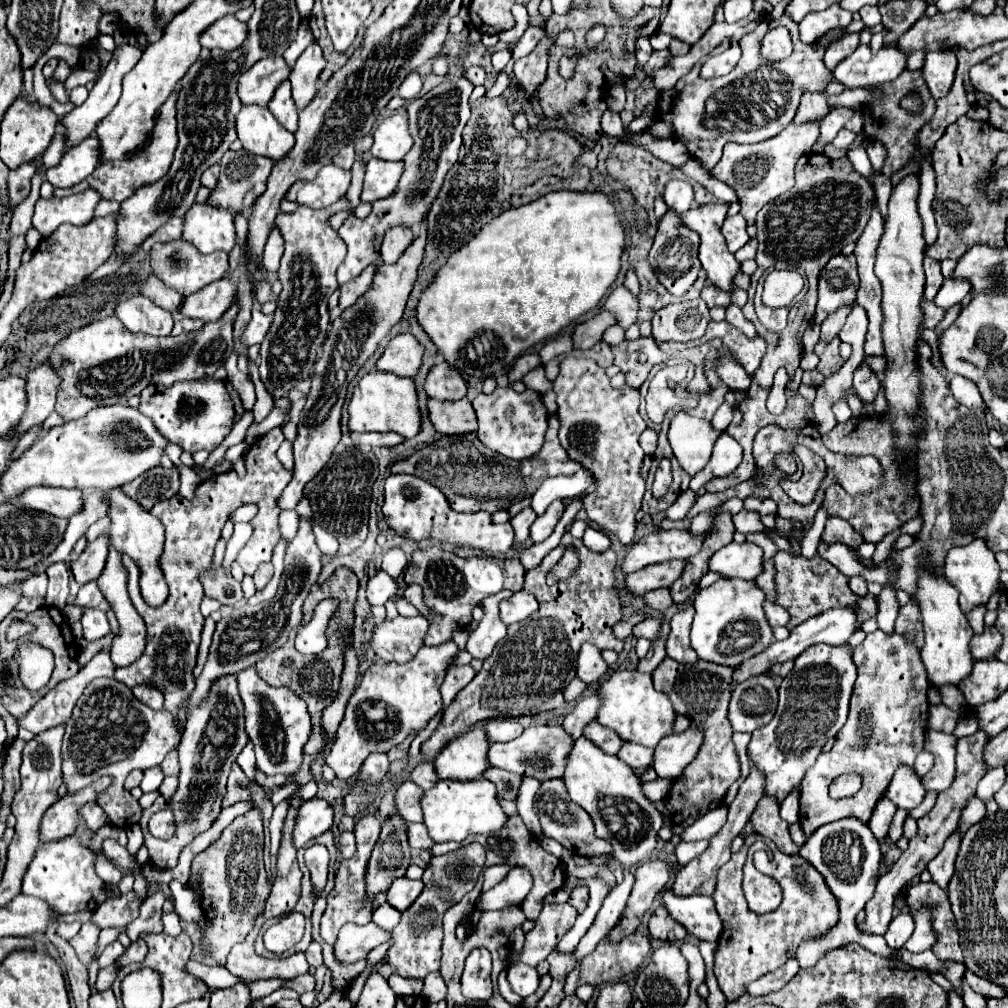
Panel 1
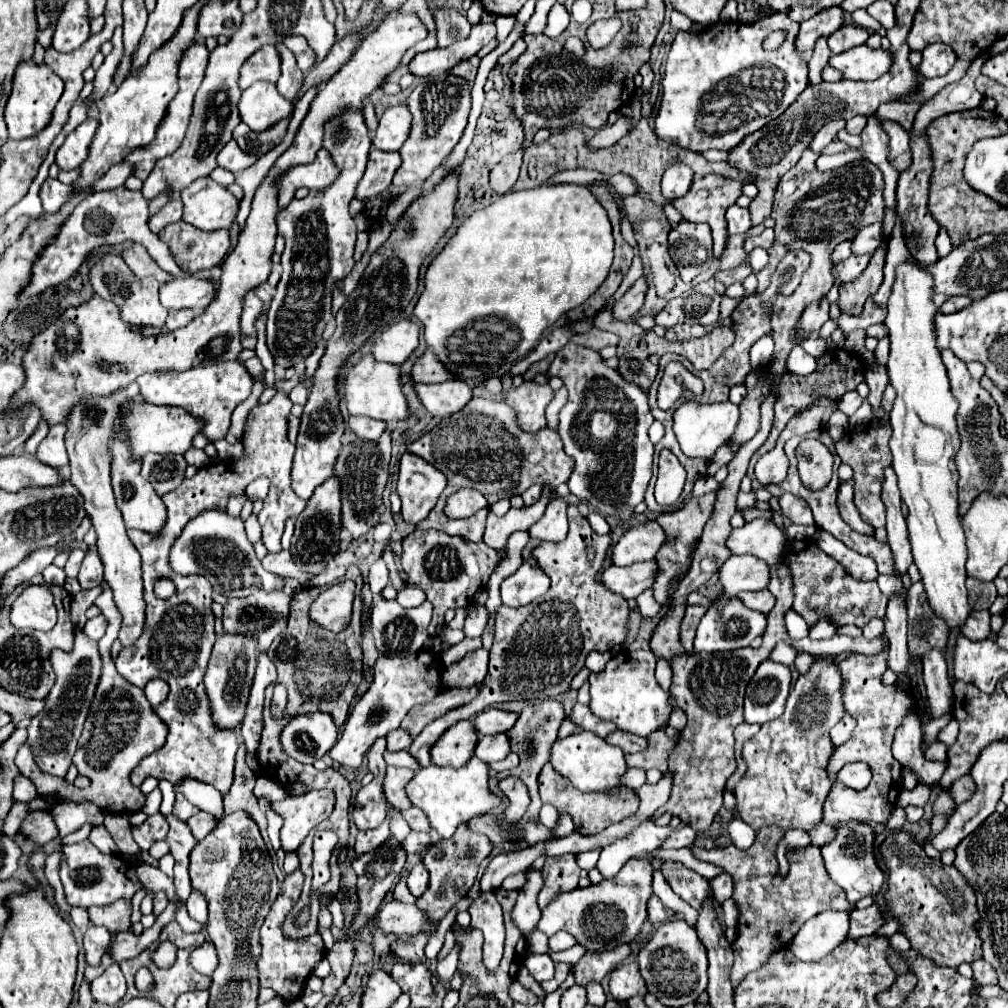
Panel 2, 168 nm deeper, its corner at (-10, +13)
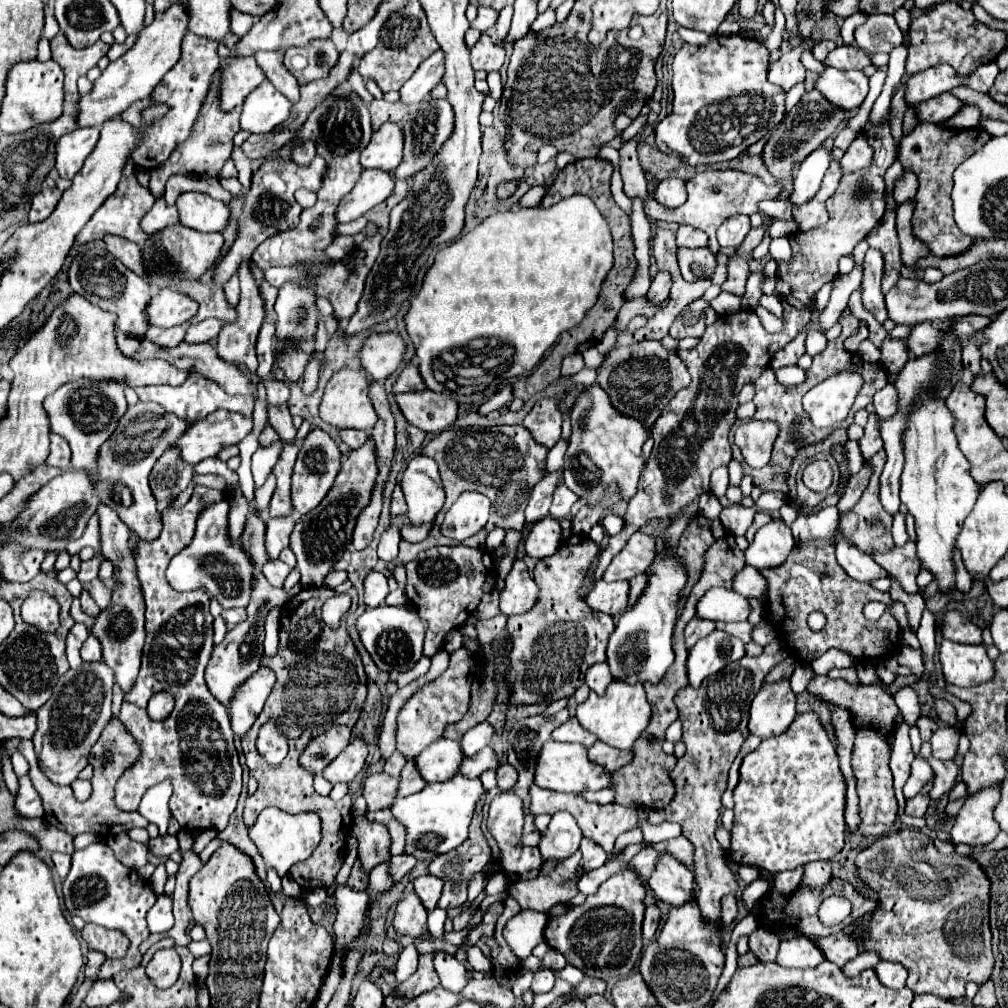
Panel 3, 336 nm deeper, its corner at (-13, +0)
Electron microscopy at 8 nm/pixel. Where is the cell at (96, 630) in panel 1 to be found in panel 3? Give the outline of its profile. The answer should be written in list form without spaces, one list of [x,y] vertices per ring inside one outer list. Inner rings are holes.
[[[93,634],[83,642],[81,658],[83,660],[101,660],[103,658],[103,654],[101,654],[101,642]]]

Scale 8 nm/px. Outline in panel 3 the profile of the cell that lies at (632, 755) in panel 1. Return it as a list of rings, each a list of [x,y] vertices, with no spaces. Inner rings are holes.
[[[597,740],[597,744],[593,744],[589,748],[589,758],[597,760],[597,764],[601,764],[601,766],[605,766],[605,768],[609,768],[613,772],[613,770],[619,770],[621,766],[629,764],[633,760],[633,752],[613,748],[613,746],[603,744],[601,740]]]

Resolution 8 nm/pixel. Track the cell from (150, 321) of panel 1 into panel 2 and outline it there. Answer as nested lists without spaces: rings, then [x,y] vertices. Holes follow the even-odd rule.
[[[98,251],[98,255],[94,255],[94,263],[88,271],[88,277],[90,277],[90,285],[94,289],[96,295],[100,295],[102,299],[106,301],[112,301],[120,307],[120,315],[122,315],[122,321],[130,323],[130,325],[136,325],[136,327],[162,327],[166,317],[168,317],[168,311],[160,305],[158,301],[158,289],[160,289],[160,283],[154,279],[154,277],[146,277],[146,279],[138,279],[130,269],[128,265],[124,263],[124,259],[120,255],[114,255],[114,253],[104,253],[104,251]]]

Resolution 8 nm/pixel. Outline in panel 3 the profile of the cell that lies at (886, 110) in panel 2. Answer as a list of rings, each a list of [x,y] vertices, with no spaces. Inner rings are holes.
[[[917,124],[907,136],[901,140],[899,158],[905,168],[911,168],[919,176],[919,190],[917,190],[917,206],[913,214],[913,232],[917,238],[925,240],[931,248],[933,256],[949,258],[965,254],[973,244],[979,240],[961,232],[953,220],[953,204],[951,204],[951,190],[953,190],[953,172],[955,168],[967,160],[973,152],[977,152],[987,140],[991,138],[989,132],[983,128],[939,128],[937,124]]]

